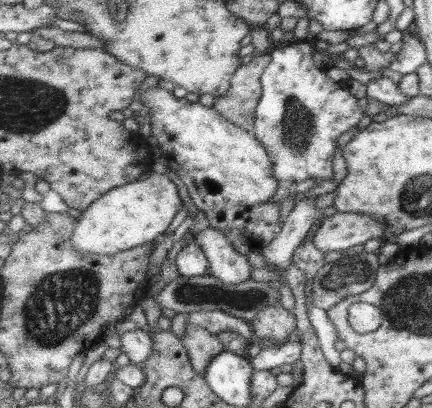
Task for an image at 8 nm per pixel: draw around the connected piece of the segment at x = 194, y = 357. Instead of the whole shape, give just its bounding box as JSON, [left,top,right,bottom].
[182,325,224,376]

